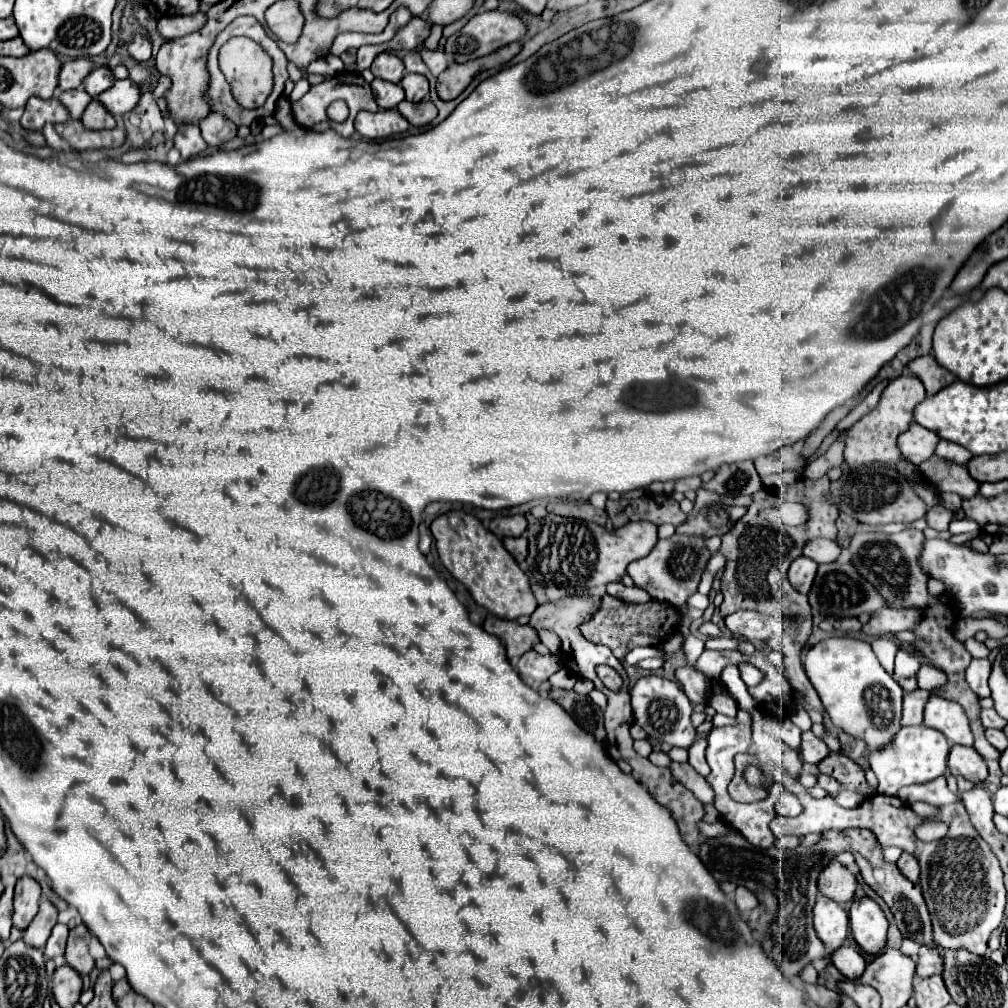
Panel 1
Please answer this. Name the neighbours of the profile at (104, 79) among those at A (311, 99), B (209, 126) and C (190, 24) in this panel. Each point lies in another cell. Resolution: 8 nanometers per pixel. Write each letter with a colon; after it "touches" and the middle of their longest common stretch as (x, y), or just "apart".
A: apart
B: apart
C: apart

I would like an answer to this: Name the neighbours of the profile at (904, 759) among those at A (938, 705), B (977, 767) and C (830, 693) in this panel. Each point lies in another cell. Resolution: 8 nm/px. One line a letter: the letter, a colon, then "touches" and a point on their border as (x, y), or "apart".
A: touches (939, 731)
B: touches (947, 759)
C: touches (885, 742)

